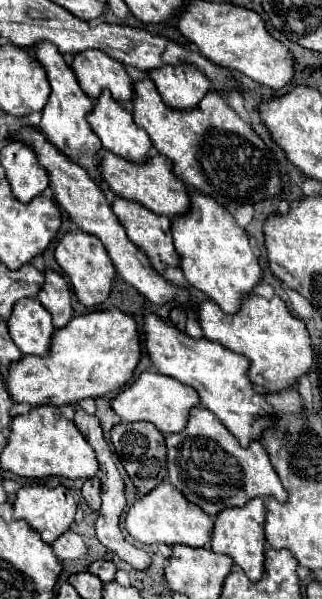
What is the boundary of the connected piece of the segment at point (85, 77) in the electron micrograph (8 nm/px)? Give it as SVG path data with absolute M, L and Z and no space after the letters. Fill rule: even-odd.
M78 52L74 54L70 68L90 98L98 98L104 88L108 88L118 102L132 98L132 80L126 74L124 64L106 56L104 52Z

